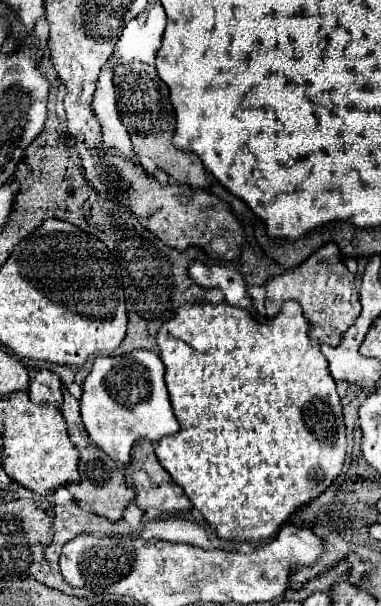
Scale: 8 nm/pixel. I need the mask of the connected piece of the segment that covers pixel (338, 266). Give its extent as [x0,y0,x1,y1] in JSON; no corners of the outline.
[264,244,360,346]

